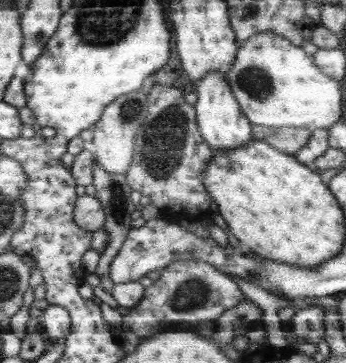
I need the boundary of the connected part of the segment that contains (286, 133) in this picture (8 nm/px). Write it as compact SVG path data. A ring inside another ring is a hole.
M253 126L253 138L270 143L287 154L297 153L307 145L313 131L307 127Z

